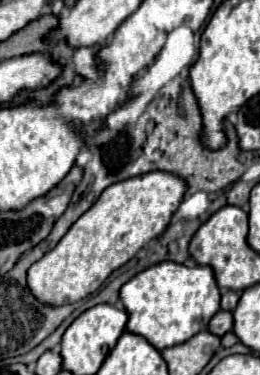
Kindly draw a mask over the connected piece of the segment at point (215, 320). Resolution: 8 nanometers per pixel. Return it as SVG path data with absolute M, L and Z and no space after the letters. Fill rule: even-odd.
M218 311L218 313L210 319L210 323L208 323L208 331L214 333L214 335L218 335L218 337L222 337L224 333L228 333L228 331L232 329L232 325L234 325L232 313L230 313L230 311Z

